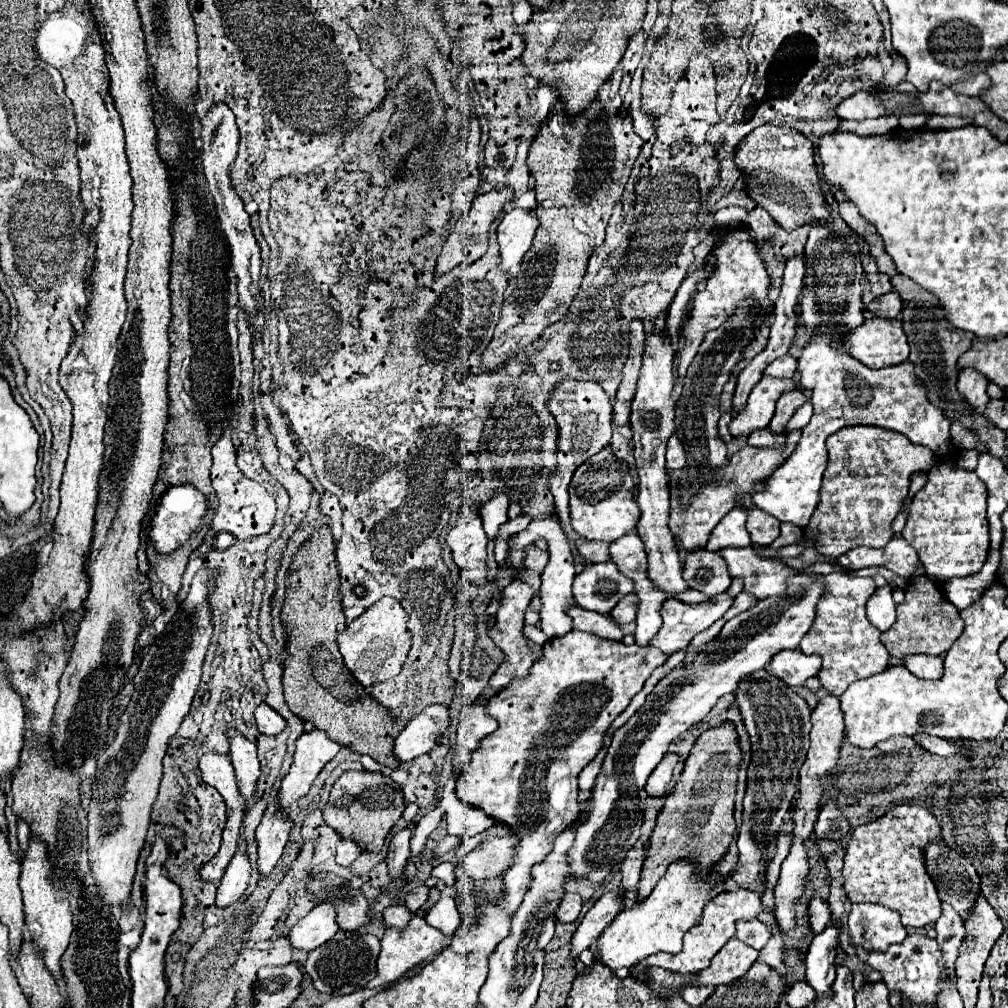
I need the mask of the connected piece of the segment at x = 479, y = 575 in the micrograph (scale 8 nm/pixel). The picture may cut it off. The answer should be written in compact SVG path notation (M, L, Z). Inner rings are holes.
M464 504L456 526L446 534L446 546L474 586L486 586L486 544L488 536L482 528L478 508Z

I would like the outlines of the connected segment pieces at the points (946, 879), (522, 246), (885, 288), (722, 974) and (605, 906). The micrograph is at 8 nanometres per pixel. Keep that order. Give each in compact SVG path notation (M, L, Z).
M940 842L928 844L926 848L926 870L938 888L940 900L966 918L982 892L976 868L956 854L946 842Z
M512 208L504 214L498 224L498 244L502 250L500 270L514 274L520 268L520 262L528 248L532 246L532 238L538 228L538 216L534 210Z
M870 258L870 264L864 268L864 272L866 272L866 278L868 278L868 282L870 282L870 292L872 292L874 296L882 296L882 294L888 294L888 292L892 290L890 278L888 278L886 274L878 272L876 262L874 262L872 258Z
M734 938L730 940L730 944L726 944L726 948L718 952L718 956L714 956L712 964L706 970L698 972L696 984L700 986L730 984L732 980L742 978L756 960L758 960L758 950Z
M606 892L582 918L578 930L572 936L570 942L570 958L578 960L578 956L582 954L582 950L590 948L598 936L602 934L602 930L616 918L616 914L622 910L624 900L618 892Z

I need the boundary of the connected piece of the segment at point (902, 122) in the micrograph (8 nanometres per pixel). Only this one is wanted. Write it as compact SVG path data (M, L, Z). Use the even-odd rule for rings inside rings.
M926 113L903 116L899 119L899 125L903 130L917 130L925 126L928 117Z

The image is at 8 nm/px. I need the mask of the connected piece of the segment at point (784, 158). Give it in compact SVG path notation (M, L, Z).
M758 126L738 150L734 162L744 174L746 194L758 202L784 230L796 230L804 224L826 224L830 218L828 204L820 190L812 142L790 126Z

